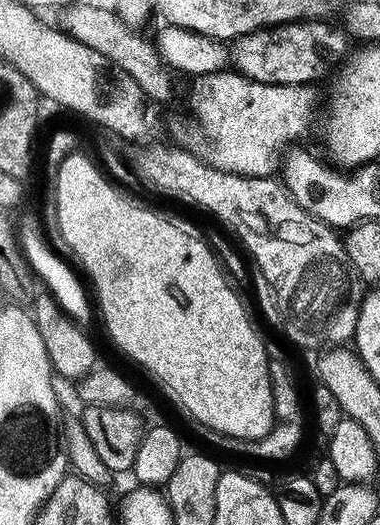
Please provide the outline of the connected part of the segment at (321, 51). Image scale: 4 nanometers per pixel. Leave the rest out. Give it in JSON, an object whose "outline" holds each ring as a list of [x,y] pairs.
{"outline":[[[306,19],[295,23],[280,23],[241,35],[228,44],[227,59],[238,75],[263,85],[313,85],[316,79],[323,78],[325,74],[328,76],[331,68],[344,60],[350,47],[351,39],[340,26],[332,27],[329,21],[320,19]]]}

